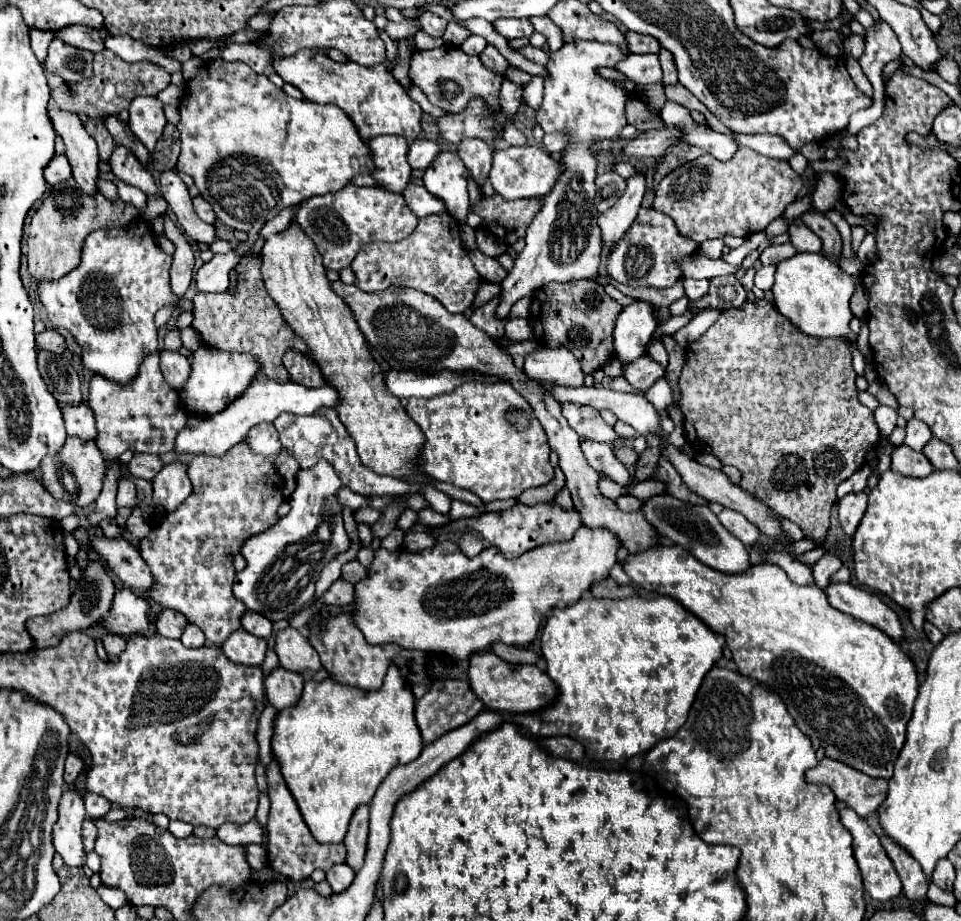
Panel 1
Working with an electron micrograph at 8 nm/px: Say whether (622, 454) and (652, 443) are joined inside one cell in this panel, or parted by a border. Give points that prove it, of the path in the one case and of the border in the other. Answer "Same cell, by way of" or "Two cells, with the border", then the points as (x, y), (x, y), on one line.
Two cells, with the border (633, 475), (634, 468), (636, 468), (636, 464), (638, 461), (638, 454)

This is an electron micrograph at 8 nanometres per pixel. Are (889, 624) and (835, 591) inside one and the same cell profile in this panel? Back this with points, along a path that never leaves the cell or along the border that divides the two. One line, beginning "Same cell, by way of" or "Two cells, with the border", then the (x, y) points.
Same cell, by way of (888, 625), (837, 587)

